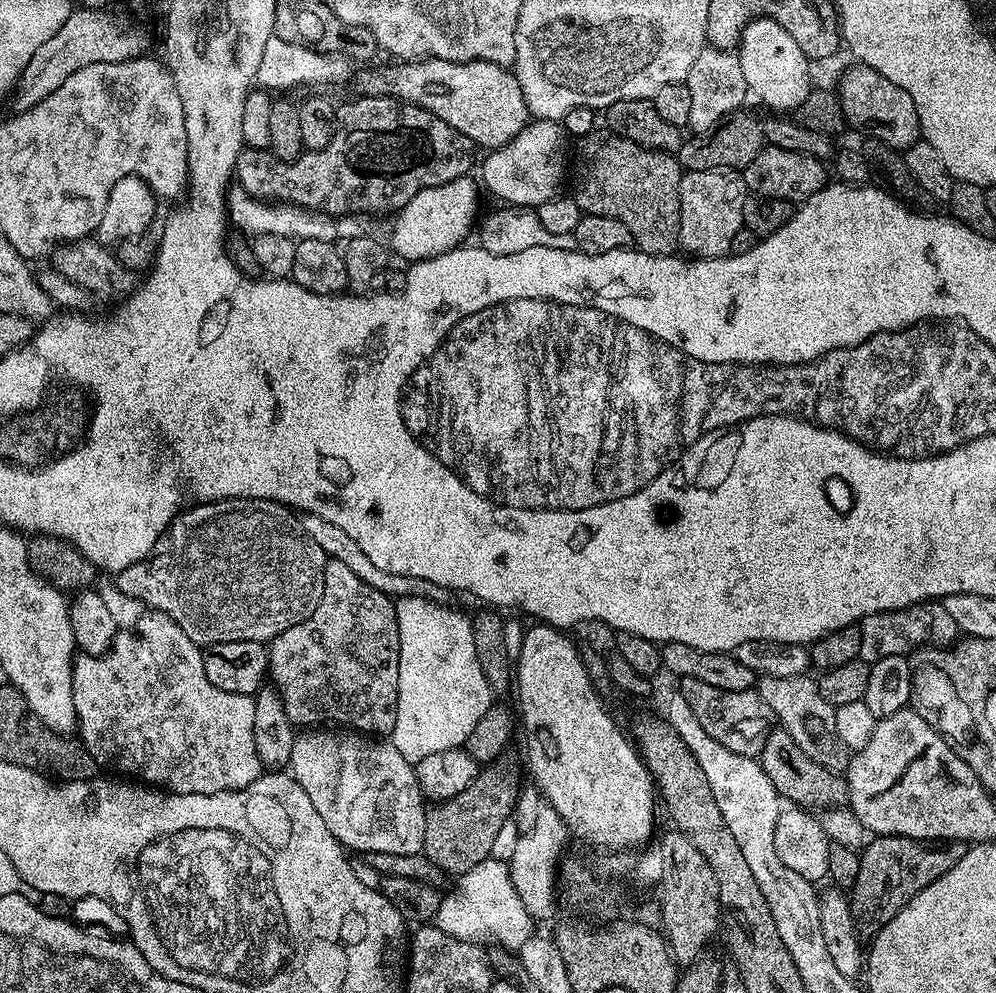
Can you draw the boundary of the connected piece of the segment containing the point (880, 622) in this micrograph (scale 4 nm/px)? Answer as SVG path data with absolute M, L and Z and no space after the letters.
M925 602L889 612L875 612L860 621L858 627L862 634L860 659L870 666L882 658L908 656L925 646L947 648L958 640L956 623L943 602Z

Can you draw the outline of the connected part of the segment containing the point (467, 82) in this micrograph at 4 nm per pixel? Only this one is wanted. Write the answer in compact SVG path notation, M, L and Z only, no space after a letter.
M431 58L393 65L393 68L382 69L380 76L357 75L355 91L362 96L393 96L395 100L430 110L430 114L442 118L442 122L454 126L458 134L466 134L480 150L504 147L530 123L526 98L522 86L518 86L516 73L503 65L485 60L459 64Z

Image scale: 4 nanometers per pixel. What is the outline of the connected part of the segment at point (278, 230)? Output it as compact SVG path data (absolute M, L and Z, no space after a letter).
M236 186L229 191L226 201L228 218L231 227L241 228L249 238L258 236L285 236L291 240L305 240L306 238L322 238L333 242L347 242L365 235L369 231L367 219L356 214L346 216L325 216L323 212L309 212L307 208L300 208L297 204L268 203L255 200L243 188Z

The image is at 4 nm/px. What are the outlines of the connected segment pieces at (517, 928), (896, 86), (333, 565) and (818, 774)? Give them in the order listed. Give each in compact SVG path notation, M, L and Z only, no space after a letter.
M492 858L487 861L488 868L488 908L476 896L468 892L452 892L441 895L438 914L434 926L442 930L442 934L450 934L450 938L458 938L462 942L480 944L487 934L493 945L505 950L519 950L534 935L534 919L522 904L514 883L511 881L511 870L504 860Z
M853 63L853 68L844 72L840 80L838 95L844 111L844 119L856 128L865 128L871 139L889 144L891 148L903 150L915 144L922 136L922 122L918 118L916 98L899 82L878 74L875 66Z
M328 561L322 598L314 614L298 626L282 630L282 634L267 645L267 650L268 676L280 693L282 706L293 726L347 726L361 734L391 734L394 730L400 657L396 605L393 597L362 582L362 578L342 562Z
M773 727L766 738L766 746L762 746L758 759L766 778L770 778L776 792L789 805L799 806L805 810L827 810L847 805L847 779L840 777L839 780L833 769L823 768L818 762L814 762L814 758L808 758L806 754L802 754L802 750L798 750L798 742L794 742L794 738L790 738L790 734L784 728Z

